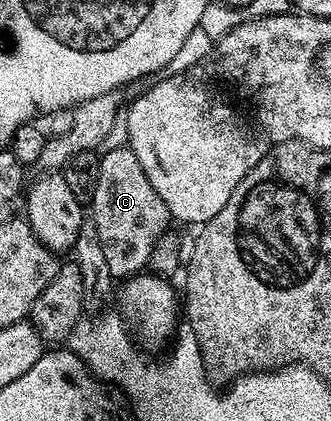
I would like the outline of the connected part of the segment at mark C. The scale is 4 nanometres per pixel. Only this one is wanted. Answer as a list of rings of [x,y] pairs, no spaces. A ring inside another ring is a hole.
[[[128,145],[114,150],[106,150],[101,154],[99,164],[99,184],[95,184],[95,196],[91,203],[91,221],[99,232],[99,245],[103,247],[103,260],[107,260],[107,268],[114,279],[124,280],[142,273],[149,265],[151,248],[170,229],[171,219],[167,212],[167,204],[159,200],[159,192],[151,188],[151,180],[147,180],[147,172],[139,164],[135,152],[131,152]]]

